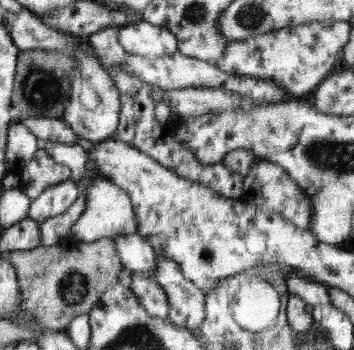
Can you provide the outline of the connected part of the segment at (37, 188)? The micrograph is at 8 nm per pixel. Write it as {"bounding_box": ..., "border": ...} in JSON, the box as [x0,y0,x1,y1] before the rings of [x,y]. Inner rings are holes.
{"bounding_box":[19,149,72,200],"border":[[[45,149],[37,153],[28,166],[19,172],[19,188],[36,200],[47,188],[72,178],[72,169],[53,159]]]}

